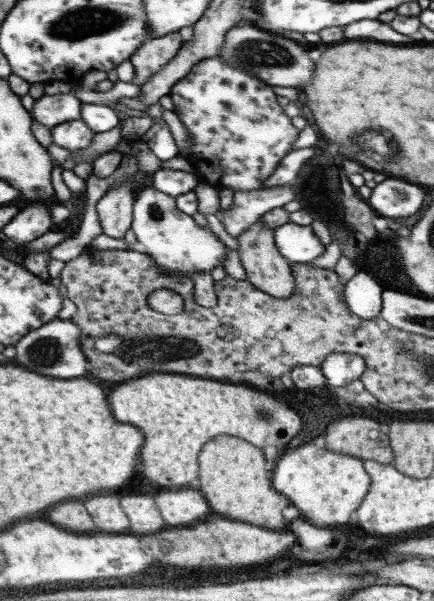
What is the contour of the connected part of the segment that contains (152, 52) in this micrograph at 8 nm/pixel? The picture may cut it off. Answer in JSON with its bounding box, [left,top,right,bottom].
[128,31,182,85]

